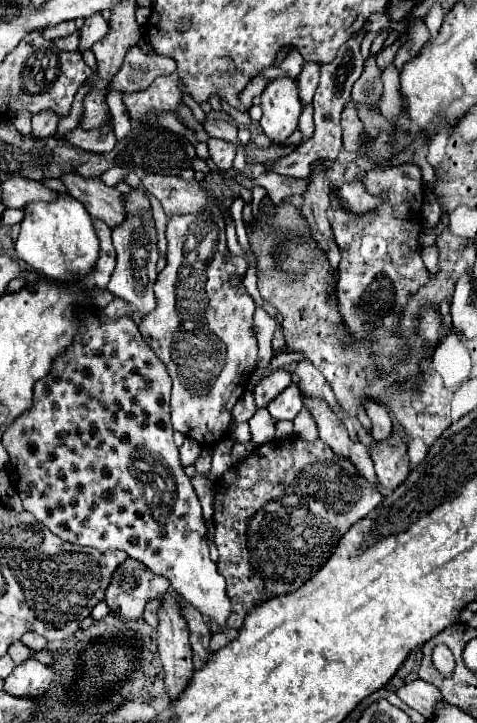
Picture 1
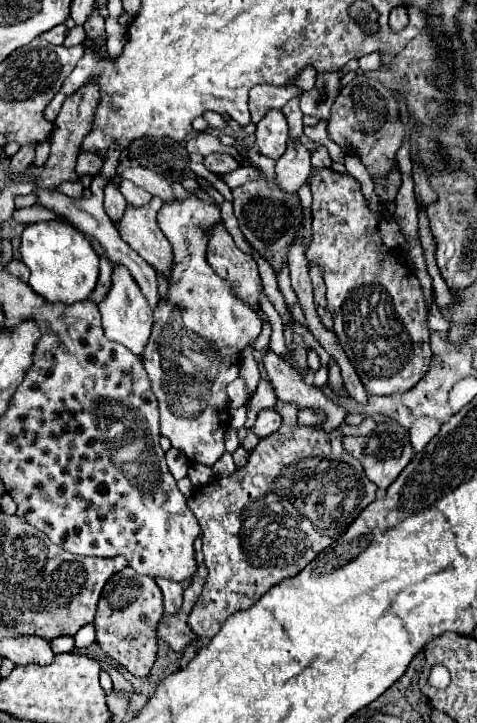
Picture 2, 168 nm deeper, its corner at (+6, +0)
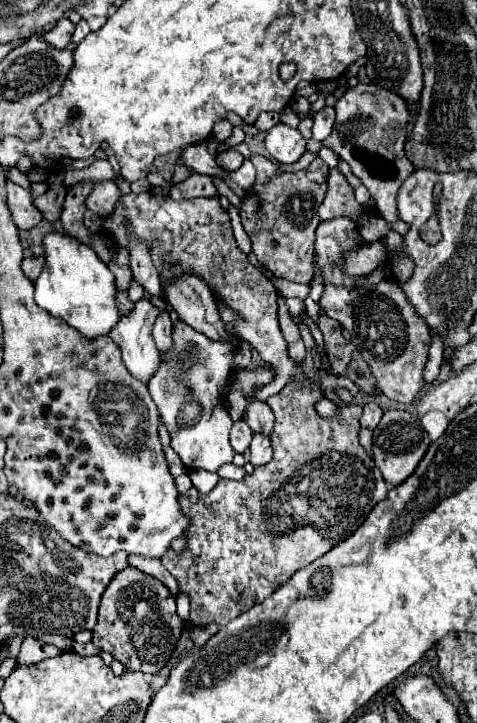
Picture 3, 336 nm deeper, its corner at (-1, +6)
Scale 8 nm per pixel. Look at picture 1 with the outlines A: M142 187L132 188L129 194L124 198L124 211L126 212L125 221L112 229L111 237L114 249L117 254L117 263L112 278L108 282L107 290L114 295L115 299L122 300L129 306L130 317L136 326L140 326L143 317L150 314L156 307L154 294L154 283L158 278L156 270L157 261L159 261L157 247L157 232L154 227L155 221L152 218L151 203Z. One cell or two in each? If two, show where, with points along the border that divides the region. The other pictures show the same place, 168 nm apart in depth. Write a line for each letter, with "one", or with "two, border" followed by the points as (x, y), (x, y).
A: one

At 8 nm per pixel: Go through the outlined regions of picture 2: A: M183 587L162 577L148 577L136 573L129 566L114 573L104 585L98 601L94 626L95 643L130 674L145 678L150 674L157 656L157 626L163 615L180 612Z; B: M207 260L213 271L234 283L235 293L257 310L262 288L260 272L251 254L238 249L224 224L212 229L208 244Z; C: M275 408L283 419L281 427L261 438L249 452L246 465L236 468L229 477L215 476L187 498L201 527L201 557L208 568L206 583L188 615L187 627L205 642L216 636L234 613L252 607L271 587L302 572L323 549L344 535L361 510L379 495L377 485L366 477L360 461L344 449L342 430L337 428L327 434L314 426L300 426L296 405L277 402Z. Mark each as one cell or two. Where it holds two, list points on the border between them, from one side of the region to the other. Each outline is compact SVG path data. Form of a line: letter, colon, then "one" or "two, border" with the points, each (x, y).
A: two, border (155, 578), (155, 583), (162, 594), (164, 614)
B: one
C: one

